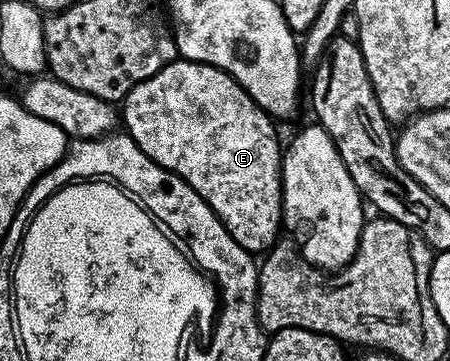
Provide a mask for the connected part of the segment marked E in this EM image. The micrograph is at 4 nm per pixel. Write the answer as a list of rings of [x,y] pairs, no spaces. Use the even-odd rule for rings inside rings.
[[[176,60],[170,62],[168,66],[162,66],[157,73],[149,76],[149,80],[141,80],[141,84],[137,84],[125,95],[121,103],[121,122],[122,125],[123,122],[127,125],[124,126],[125,133],[135,141],[137,148],[141,148],[141,152],[145,152],[145,156],[149,156],[149,160],[153,160],[161,168],[173,172],[181,180],[188,182],[205,199],[212,212],[225,224],[229,236],[233,236],[233,240],[237,240],[237,244],[241,244],[243,250],[266,252],[280,241],[279,230],[281,234],[283,226],[283,175],[281,173],[281,142],[279,146],[279,138],[275,135],[274,124],[276,125],[276,123],[273,121],[272,115],[261,109],[243,91],[241,84],[237,84],[235,79],[229,77],[224,70],[219,70],[216,66],[210,66],[204,62],[188,62],[186,60]]]

